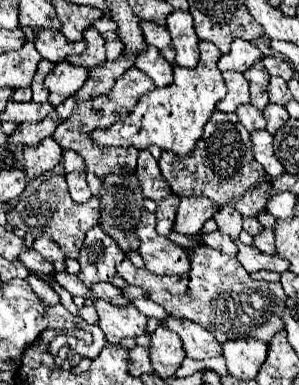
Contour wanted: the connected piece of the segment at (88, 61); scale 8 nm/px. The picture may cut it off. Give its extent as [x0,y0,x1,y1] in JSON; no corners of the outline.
[67,28,105,68]

